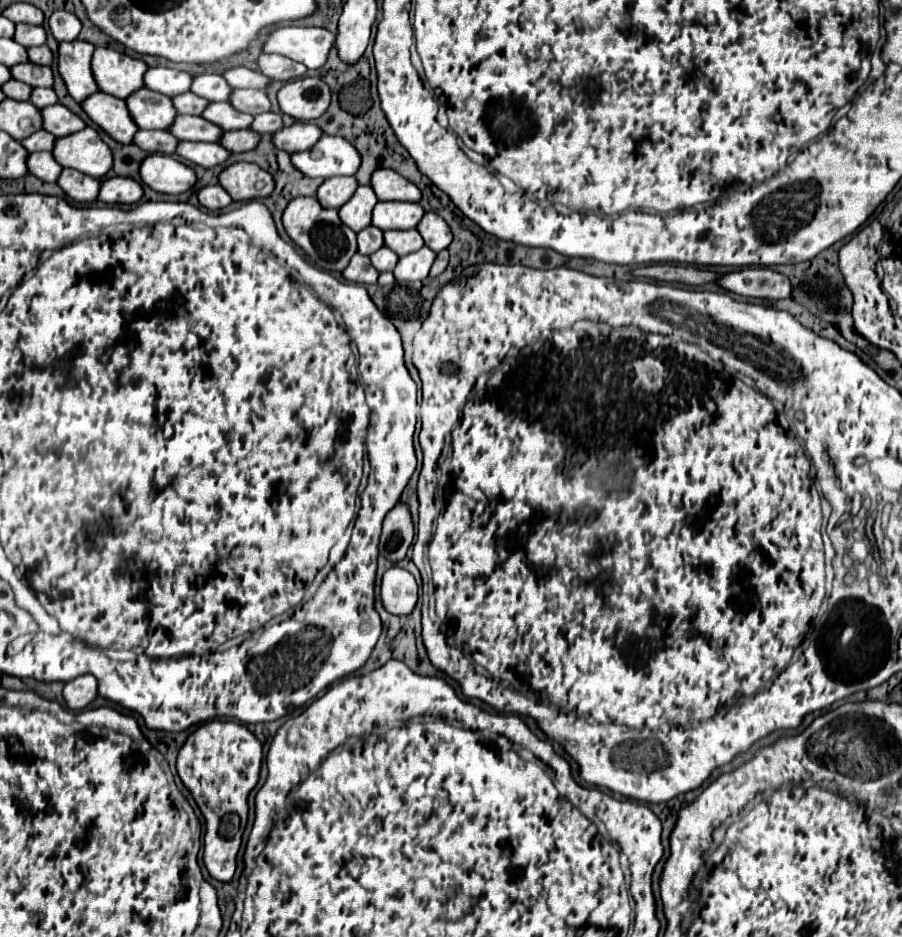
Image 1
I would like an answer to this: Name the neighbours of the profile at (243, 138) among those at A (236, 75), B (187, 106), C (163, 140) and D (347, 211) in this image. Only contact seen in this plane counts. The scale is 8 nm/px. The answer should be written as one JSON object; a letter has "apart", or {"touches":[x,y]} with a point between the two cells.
{"A":"apart","B":"apart","C":"apart","D":"apart"}

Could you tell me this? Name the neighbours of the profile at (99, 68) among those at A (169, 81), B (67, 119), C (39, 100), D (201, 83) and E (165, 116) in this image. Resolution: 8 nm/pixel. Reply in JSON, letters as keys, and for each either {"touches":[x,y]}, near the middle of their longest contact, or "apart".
{"A":{"touches":[144,75]},"B":"apart","C":"apart","D":"apart","E":{"touches":[134,92]}}

